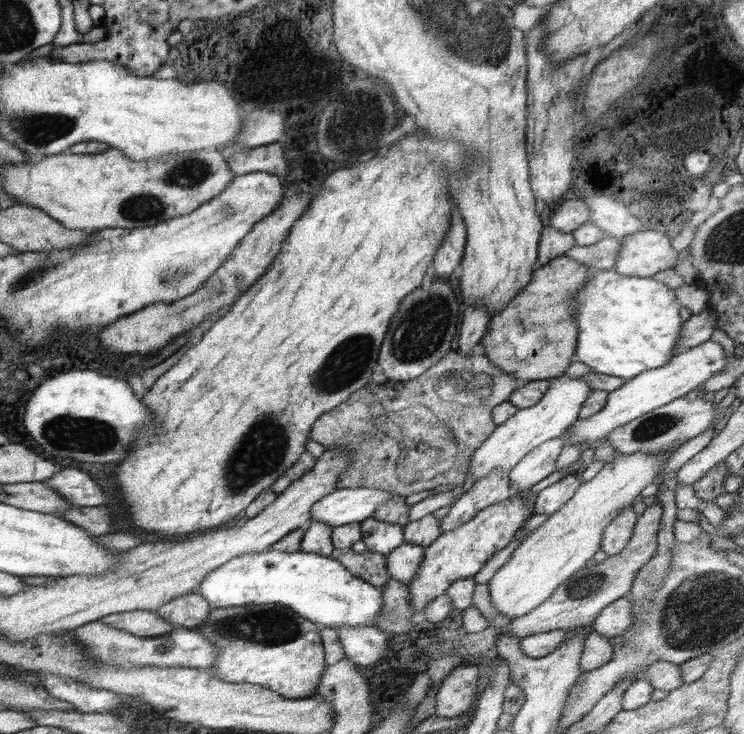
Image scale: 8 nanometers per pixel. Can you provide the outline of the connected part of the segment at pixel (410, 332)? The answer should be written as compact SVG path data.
M440 280L432 282L428 290L420 288L416 294L408 294L408 302L404 302L395 316L380 348L380 368L392 381L410 382L447 356L460 320L460 304L456 302L448 281Z

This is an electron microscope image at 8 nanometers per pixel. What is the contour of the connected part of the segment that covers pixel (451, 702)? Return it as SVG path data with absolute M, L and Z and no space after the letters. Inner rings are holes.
M459 665L446 678L436 694L436 715L456 718L464 715L477 700L479 666Z

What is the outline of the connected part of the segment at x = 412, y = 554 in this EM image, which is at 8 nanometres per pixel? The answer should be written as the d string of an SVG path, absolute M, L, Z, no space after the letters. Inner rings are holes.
M404 543L386 554L387 570L393 580L410 583L424 561L424 547Z

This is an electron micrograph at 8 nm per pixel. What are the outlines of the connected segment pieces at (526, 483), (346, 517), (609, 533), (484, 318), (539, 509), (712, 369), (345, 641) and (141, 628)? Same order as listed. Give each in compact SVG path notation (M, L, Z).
M561 437L550 439L528 452L509 470L510 486L514 492L530 489L556 471L556 460L565 445Z
M339 488L330 492L312 508L310 520L328 523L331 527L362 522L388 500L403 500L402 495L376 488Z
M630 505L622 508L618 517L608 524L602 540L602 549L608 554L608 557L614 556L626 548L637 520L636 511L634 511L633 505Z
M468 304L464 311L464 322L460 329L460 337L457 338L457 350L460 354L468 356L476 344L480 344L482 336L487 332L489 324L486 306L472 306Z
M577 473L568 474L558 482L537 492L535 500L536 514L554 514L574 496L574 492L582 484L582 478Z
M712 339L689 348L682 354L672 356L666 366L648 370L637 378L628 379L628 382L620 388L609 392L602 410L594 416L588 416L588 418L580 416L576 422L572 422L572 426L567 429L570 431L568 444L582 446L602 440L604 435L627 425L635 418L642 417L644 413L650 413L651 410L682 398L691 390L700 389L709 378L714 381L726 364L728 364L728 359L726 359L724 347Z
M339 627L334 630L339 633L345 656L366 668L376 666L390 644L391 638L378 627Z
M147 610L109 614L100 618L100 621L139 638L160 637L175 628L170 622L160 618L155 611Z

